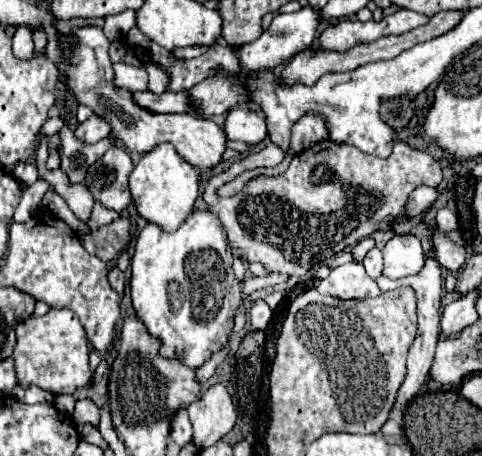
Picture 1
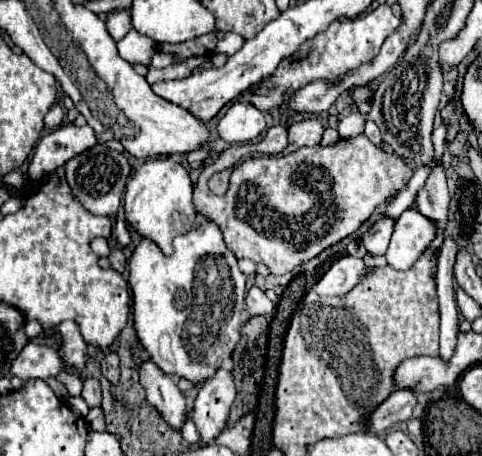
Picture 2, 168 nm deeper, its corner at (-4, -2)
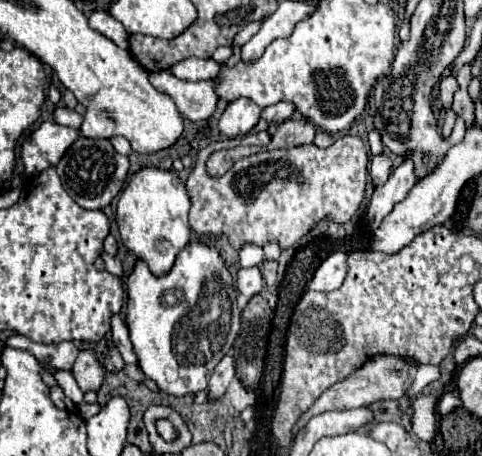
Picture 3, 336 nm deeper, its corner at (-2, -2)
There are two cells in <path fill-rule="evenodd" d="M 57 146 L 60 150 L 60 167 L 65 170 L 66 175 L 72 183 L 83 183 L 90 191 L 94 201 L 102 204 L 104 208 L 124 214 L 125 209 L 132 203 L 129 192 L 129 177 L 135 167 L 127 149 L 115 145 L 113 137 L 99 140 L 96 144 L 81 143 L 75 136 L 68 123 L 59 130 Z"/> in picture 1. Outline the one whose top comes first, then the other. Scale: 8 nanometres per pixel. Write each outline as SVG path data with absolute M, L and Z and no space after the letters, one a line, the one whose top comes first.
M68 123L59 130L57 146L60 150L60 167L65 170L66 175L72 183L84 183L88 167L104 156L107 150L115 145L113 137L99 140L96 144L81 143L75 136Z
M113 145L88 167L83 185L94 201L122 215L132 203L129 177L134 167L129 151Z

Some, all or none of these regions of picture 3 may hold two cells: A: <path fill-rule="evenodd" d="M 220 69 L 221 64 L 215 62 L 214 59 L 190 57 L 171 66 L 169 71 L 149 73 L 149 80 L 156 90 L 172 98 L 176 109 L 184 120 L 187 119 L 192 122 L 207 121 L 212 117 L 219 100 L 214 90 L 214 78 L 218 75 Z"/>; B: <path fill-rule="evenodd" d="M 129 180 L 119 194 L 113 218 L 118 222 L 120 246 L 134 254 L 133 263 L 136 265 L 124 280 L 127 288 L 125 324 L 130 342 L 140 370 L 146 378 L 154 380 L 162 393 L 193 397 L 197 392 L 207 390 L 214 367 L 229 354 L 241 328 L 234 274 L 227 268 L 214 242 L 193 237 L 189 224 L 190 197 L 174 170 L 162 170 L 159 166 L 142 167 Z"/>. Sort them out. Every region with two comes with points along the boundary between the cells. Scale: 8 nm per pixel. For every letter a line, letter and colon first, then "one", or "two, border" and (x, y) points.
A: two, border (168, 71), (180, 79), (213, 79)
B: two, border (192, 236), (177, 254), (170, 269), (160, 276), (154, 274), (140, 259), (134, 260)

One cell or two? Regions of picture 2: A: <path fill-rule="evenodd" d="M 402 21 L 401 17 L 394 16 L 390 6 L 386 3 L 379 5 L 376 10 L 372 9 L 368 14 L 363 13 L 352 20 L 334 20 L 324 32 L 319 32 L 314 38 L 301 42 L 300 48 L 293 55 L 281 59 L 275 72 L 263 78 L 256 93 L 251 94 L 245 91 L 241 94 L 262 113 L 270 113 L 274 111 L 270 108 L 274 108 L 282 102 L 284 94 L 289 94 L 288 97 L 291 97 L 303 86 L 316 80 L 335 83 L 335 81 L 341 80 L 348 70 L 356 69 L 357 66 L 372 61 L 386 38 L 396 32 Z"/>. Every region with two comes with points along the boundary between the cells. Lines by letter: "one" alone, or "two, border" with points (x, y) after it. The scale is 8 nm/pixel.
A: one

